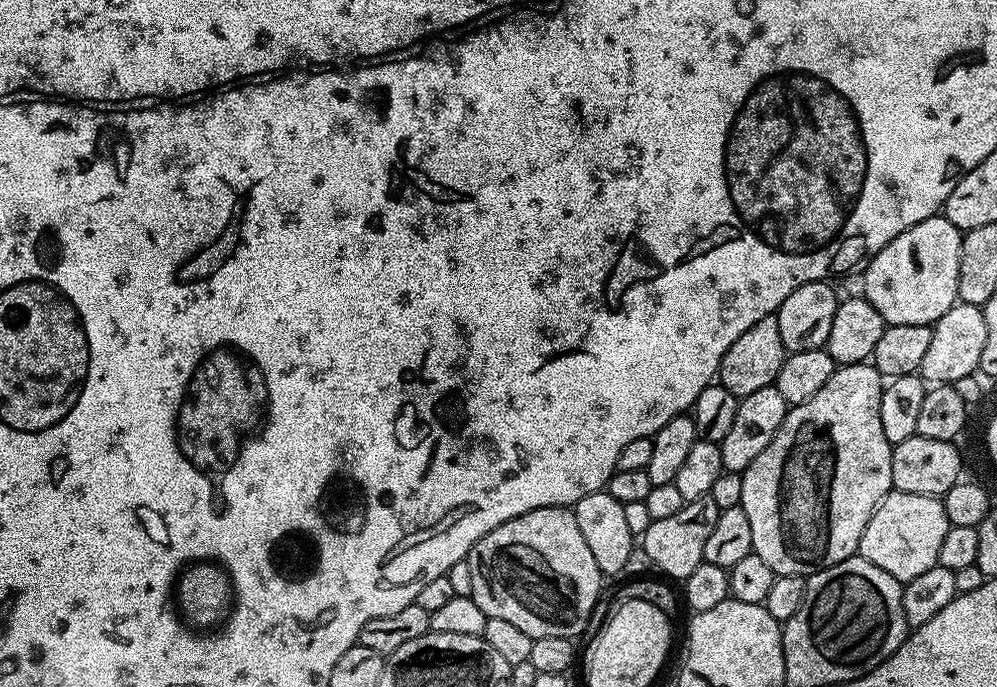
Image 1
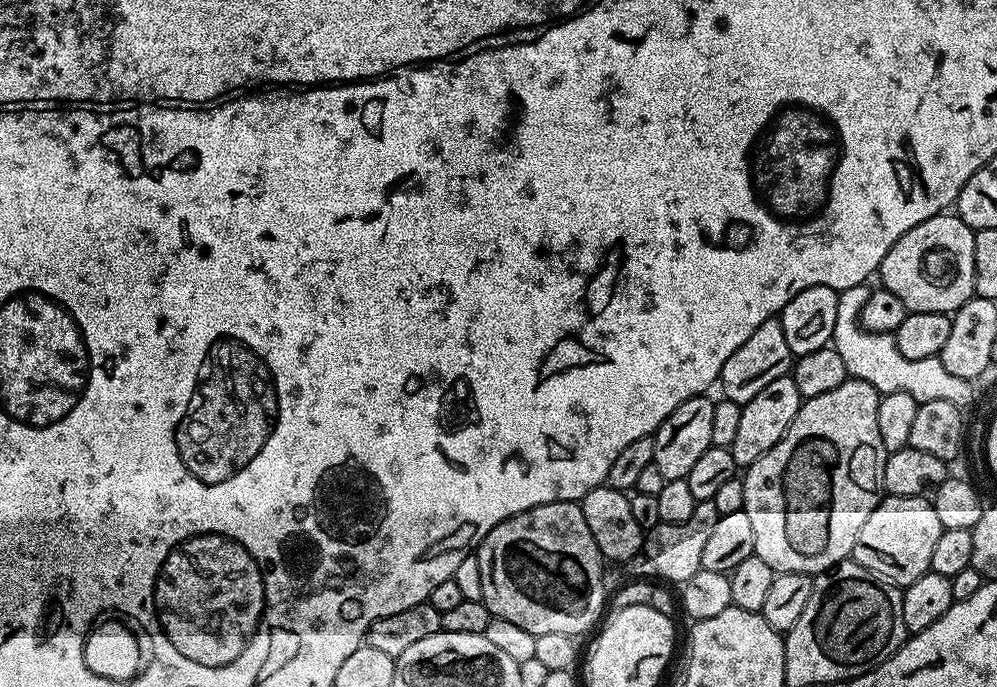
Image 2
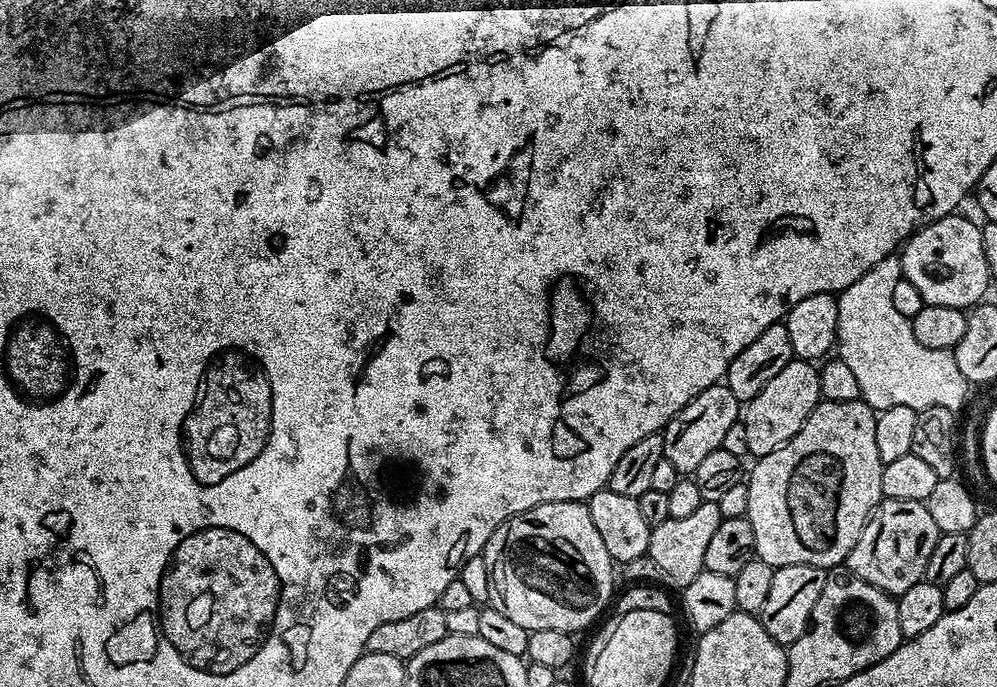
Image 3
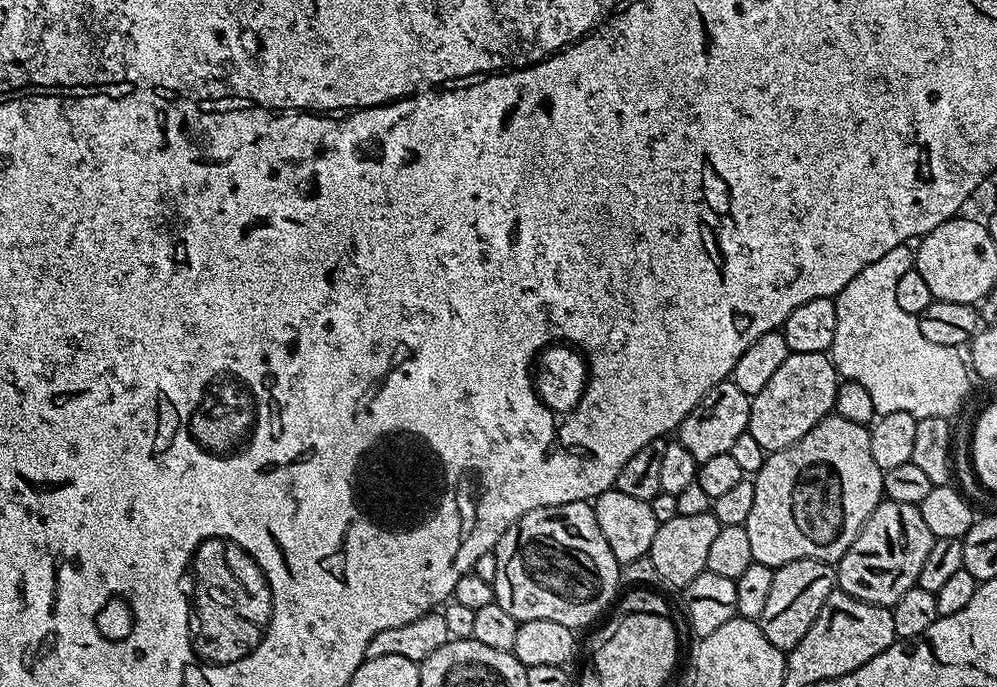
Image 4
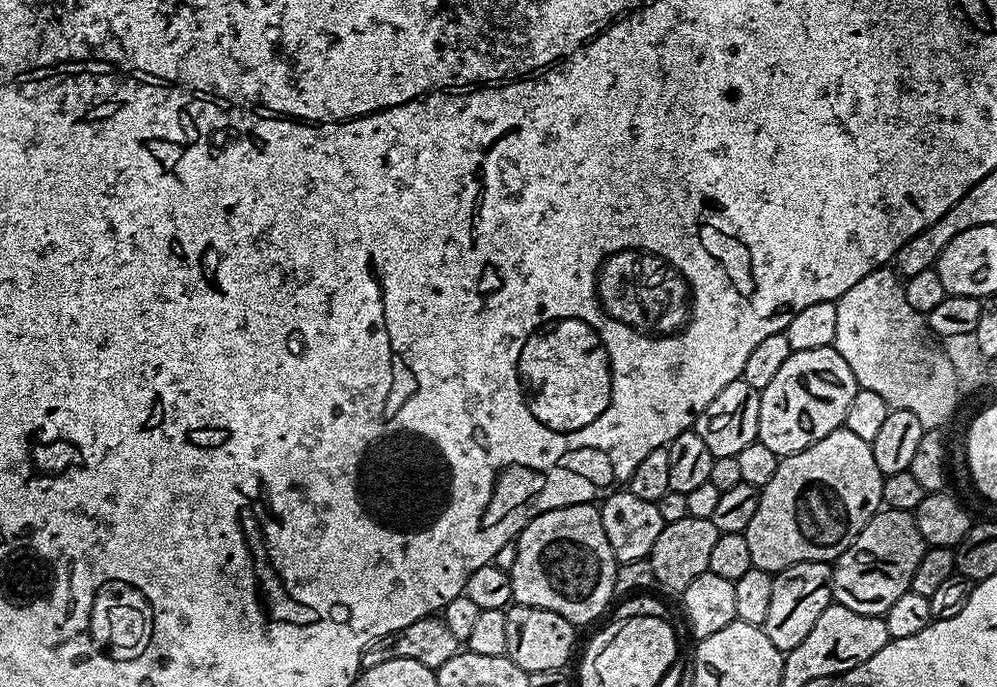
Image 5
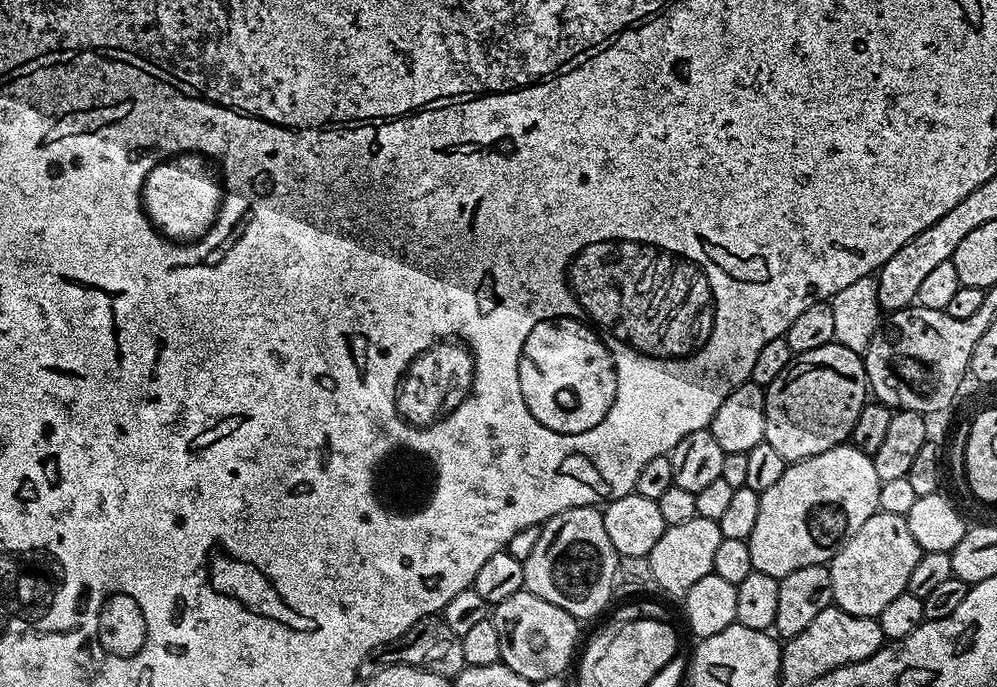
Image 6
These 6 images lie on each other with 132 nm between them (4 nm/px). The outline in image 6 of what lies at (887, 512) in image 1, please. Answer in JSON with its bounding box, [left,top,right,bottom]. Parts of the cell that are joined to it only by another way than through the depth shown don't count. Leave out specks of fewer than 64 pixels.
[832,510,922,617]

